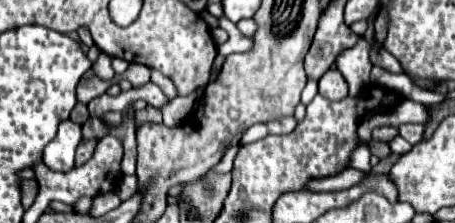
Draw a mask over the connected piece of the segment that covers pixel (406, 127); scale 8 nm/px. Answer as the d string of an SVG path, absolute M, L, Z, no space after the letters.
M403 124L403 126L399 126L399 134L407 142L417 144L421 140L421 134L423 134L423 124Z

